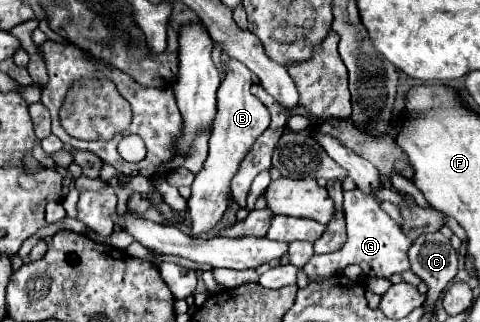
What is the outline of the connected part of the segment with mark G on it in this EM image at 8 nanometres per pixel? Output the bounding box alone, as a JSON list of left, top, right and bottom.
[307,189,413,277]

